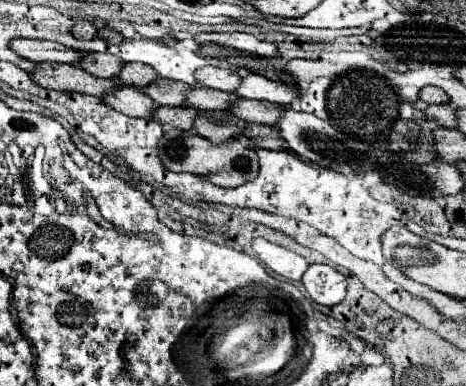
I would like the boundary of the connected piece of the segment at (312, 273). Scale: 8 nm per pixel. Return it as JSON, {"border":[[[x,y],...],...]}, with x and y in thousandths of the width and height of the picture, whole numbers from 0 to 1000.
{"border":[[[667,684],[650,710],[650,741],[663,762],[685,756],[685,772],[672,772],[672,782],[693,793],[719,793],[740,772],[745,725],[710,689]]]}

